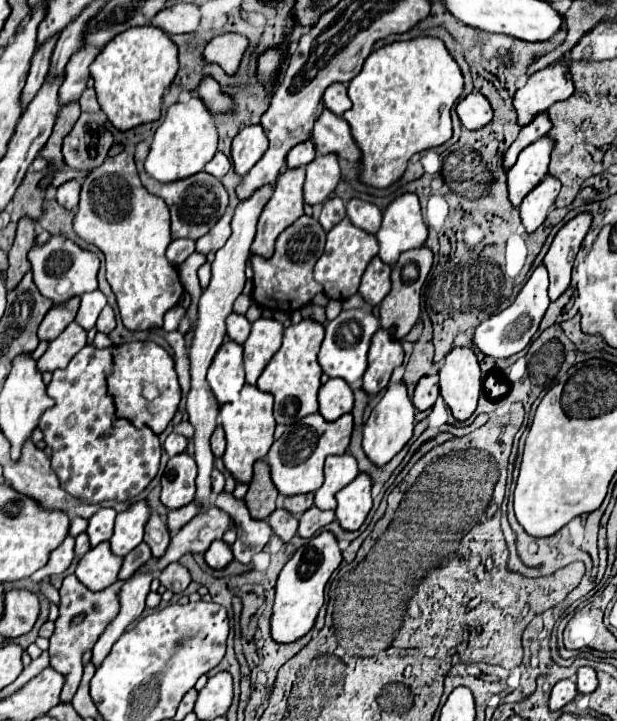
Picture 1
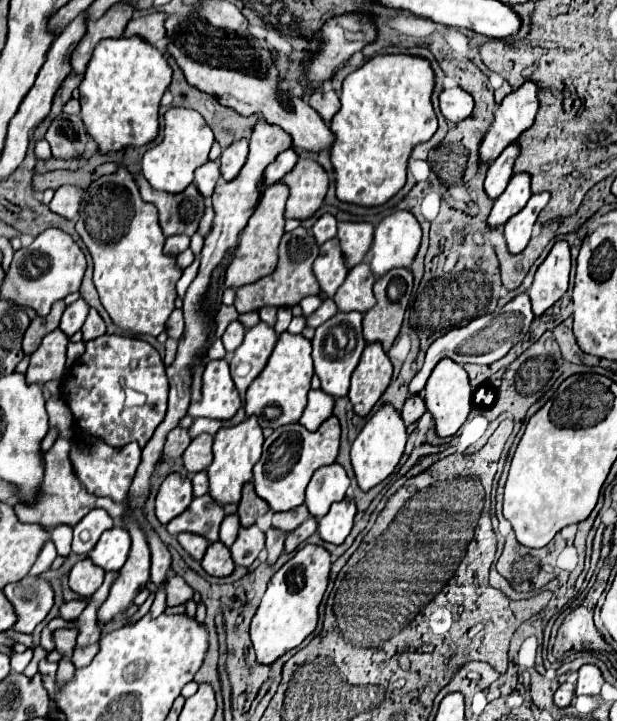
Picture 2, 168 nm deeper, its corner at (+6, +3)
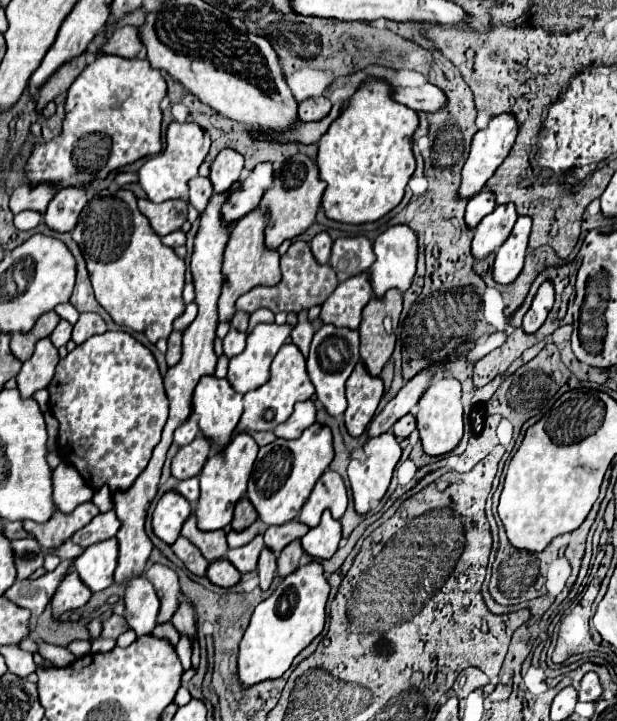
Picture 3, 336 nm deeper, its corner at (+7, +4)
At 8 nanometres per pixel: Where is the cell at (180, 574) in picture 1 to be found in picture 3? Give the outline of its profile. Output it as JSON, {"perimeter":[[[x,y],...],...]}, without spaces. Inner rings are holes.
{"perimeter":[[[181,600],[171,622],[179,630],[179,634],[189,634],[193,638],[195,636],[195,608],[193,608],[193,604],[189,600]]]}

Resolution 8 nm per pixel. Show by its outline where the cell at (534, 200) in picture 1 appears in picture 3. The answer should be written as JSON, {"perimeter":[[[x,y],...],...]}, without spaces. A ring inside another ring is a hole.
{"perimeter":[[[519,216],[511,234],[509,234],[509,238],[497,250],[495,266],[493,266],[495,282],[509,284],[519,276],[519,272],[523,268],[523,258],[525,258],[525,252],[527,252],[529,230],[531,230],[531,218]]]}

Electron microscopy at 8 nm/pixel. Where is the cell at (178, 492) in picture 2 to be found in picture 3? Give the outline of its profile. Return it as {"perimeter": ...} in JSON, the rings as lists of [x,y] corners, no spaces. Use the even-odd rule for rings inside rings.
{"perimeter":[[[177,490],[165,492],[153,512],[153,532],[167,544],[173,544],[187,516],[191,514],[191,504],[177,494]]]}

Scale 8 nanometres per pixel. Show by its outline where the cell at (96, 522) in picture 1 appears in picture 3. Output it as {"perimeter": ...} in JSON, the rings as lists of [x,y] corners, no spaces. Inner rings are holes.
{"perimeter":[[[109,510],[105,514],[97,514],[87,526],[83,526],[81,530],[77,530],[77,534],[73,534],[73,542],[79,544],[81,548],[87,548],[95,542],[101,542],[101,540],[107,540],[107,538],[113,538],[119,530],[121,522],[117,520],[115,516],[115,510]]]}

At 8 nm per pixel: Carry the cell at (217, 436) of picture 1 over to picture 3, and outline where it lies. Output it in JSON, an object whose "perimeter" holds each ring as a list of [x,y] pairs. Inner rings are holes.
{"perimeter":[[[195,438],[191,444],[179,448],[171,462],[171,474],[179,480],[197,476],[207,462],[209,456],[209,442],[205,438]]]}

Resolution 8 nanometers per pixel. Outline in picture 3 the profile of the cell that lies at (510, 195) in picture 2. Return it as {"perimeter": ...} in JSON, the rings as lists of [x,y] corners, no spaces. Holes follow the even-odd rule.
{"perimeter":[[[501,204],[489,216],[485,216],[473,230],[473,256],[485,258],[487,254],[495,252],[507,240],[515,220],[517,210],[513,204]]]}

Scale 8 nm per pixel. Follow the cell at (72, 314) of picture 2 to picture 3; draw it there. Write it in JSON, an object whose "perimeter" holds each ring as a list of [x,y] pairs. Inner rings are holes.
{"perimeter":[[[61,320],[59,324],[57,324],[57,328],[51,332],[51,342],[57,346],[57,348],[61,348],[61,346],[65,346],[67,342],[69,342],[69,338],[71,338],[71,324],[67,322],[67,320]]]}

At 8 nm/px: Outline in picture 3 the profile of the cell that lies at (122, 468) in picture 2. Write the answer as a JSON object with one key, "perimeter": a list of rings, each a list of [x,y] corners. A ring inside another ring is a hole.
{"perimeter":[[[101,486],[101,490],[95,490],[93,494],[93,504],[101,510],[101,512],[107,512],[113,508],[113,494],[109,490],[109,486]]]}

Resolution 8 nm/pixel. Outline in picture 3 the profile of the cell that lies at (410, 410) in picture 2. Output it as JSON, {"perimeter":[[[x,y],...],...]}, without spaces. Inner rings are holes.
{"perimeter":[[[405,414],[405,418],[399,418],[395,424],[393,424],[393,434],[397,438],[407,438],[413,430],[415,430],[417,422],[415,422],[415,416],[413,414]]]}

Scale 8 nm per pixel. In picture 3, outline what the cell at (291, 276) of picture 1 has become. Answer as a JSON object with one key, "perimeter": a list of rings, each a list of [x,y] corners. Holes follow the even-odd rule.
{"perimeter":[[[293,240],[289,250],[281,256],[281,282],[275,286],[257,286],[243,294],[235,302],[235,310],[243,312],[255,312],[257,308],[269,308],[271,312],[299,312],[303,308],[311,308],[315,304],[323,304],[329,294],[337,288],[337,276],[331,270],[331,266],[321,266],[311,252],[311,246],[305,240]]]}

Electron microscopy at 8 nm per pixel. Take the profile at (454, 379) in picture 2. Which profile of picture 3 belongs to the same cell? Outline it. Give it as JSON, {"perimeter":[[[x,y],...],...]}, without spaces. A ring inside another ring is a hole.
{"perimeter":[[[453,376],[437,378],[425,390],[417,404],[417,428],[421,436],[423,450],[431,456],[443,456],[451,452],[463,436],[463,404],[461,404],[461,384]]]}

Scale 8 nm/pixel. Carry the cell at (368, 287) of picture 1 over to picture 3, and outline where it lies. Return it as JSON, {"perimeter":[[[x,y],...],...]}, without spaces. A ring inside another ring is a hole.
{"perimeter":[[[361,272],[341,282],[335,292],[325,300],[321,308],[321,320],[325,324],[357,328],[361,322],[361,310],[373,296],[367,272]]]}

